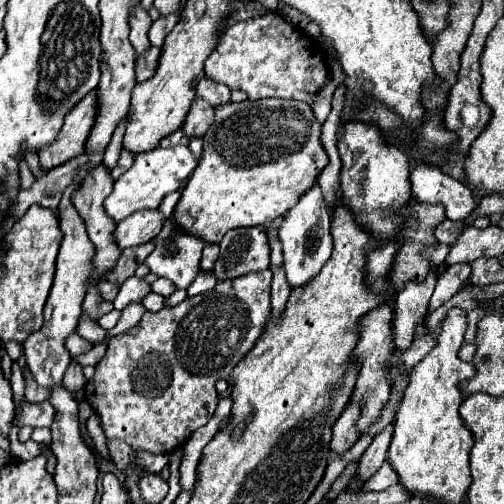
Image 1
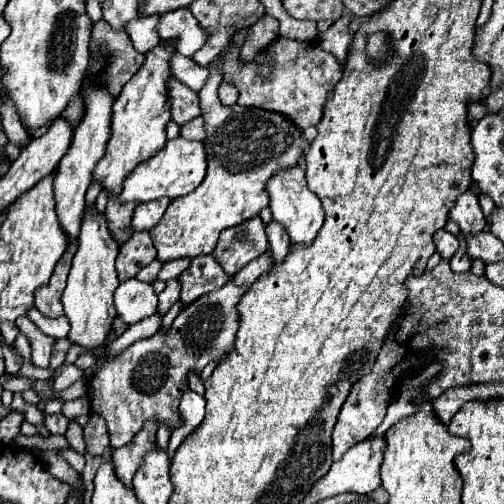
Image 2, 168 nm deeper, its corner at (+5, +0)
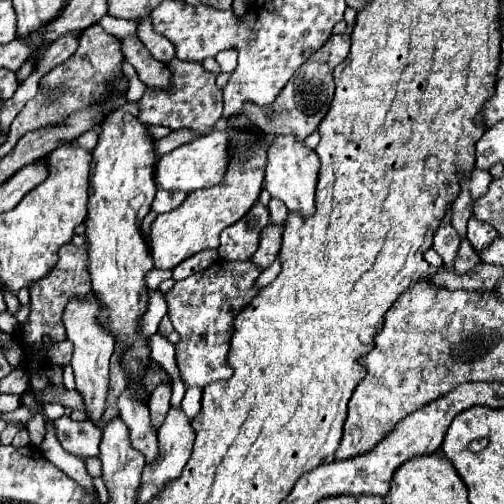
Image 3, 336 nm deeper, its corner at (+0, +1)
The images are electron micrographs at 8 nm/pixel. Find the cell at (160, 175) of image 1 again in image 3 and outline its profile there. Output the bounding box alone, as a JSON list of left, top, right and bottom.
[155,132,227,192]

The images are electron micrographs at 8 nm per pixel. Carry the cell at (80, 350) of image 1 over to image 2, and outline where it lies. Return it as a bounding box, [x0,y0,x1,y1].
[14,317,56,367]

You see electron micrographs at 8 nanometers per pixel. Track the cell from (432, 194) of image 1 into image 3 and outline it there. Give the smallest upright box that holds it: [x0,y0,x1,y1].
[467,218,497,252]

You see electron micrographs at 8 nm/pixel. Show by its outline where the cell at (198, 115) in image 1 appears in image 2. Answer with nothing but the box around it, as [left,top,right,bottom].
[166,77,200,125]

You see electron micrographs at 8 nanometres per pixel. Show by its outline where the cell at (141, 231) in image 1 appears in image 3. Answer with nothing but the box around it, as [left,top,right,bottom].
[151,190,187,214]

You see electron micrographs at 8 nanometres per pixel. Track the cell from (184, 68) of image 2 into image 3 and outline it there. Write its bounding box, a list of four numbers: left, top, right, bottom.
[139,20,175,62]

